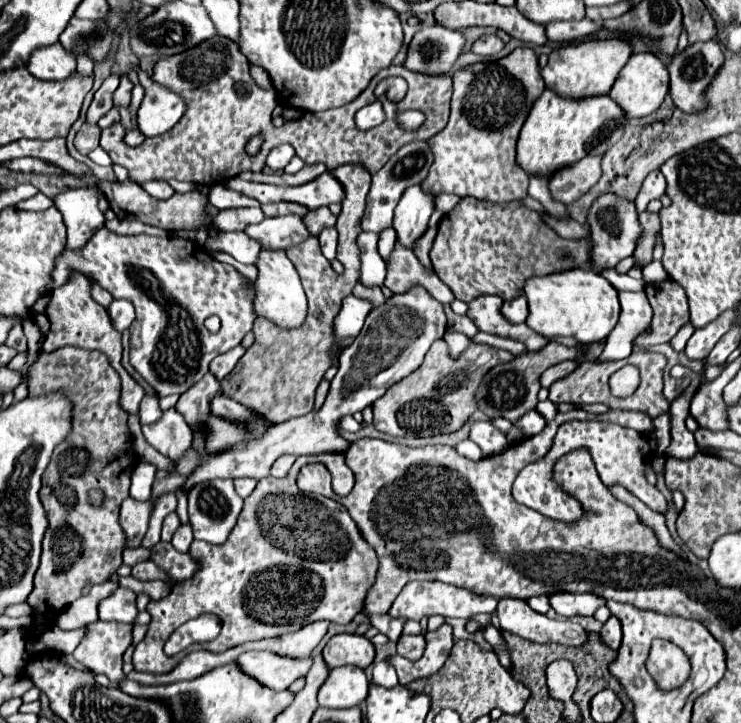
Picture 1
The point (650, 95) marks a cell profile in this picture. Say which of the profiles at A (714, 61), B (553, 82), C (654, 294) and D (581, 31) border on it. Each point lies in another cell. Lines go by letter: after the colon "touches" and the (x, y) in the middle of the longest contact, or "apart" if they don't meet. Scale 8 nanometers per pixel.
A: touches (669, 78)
B: touches (619, 73)
C: apart
D: apart

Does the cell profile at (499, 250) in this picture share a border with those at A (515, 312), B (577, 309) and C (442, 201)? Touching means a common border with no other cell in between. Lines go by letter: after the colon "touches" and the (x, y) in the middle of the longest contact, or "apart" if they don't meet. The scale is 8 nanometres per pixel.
A: touches (512, 298)
B: touches (551, 273)
C: touches (453, 207)

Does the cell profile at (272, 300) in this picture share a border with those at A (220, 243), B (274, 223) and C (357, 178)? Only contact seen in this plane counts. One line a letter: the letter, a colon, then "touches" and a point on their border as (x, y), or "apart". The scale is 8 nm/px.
A: touches (257, 256)
B: touches (272, 249)
C: touches (303, 292)

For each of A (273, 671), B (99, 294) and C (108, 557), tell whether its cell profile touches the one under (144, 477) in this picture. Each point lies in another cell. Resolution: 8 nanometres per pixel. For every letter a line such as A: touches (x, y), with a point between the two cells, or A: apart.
A: apart
B: apart
C: touches (131, 477)

